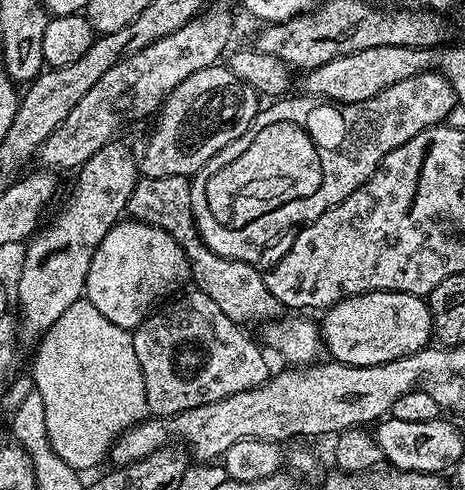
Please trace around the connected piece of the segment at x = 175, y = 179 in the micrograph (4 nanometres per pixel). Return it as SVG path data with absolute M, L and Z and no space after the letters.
M166 175L165 177L141 176L137 180L134 191L128 200L127 212L137 221L144 221L148 225L158 227L166 231L182 247L182 251L188 260L188 266L192 268L191 284L199 292L210 295L214 303L237 325L247 326L247 321L264 321L271 323L281 316L282 307L264 282L264 273L256 270L255 264L238 259L226 259L210 247L196 231L194 215L190 207L191 180L178 175Z

